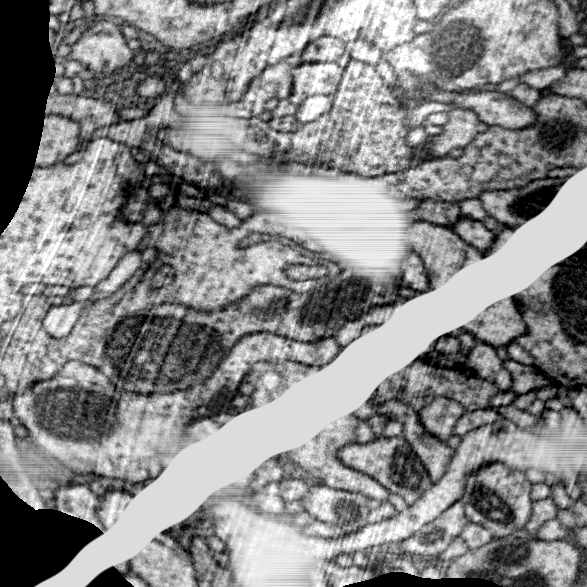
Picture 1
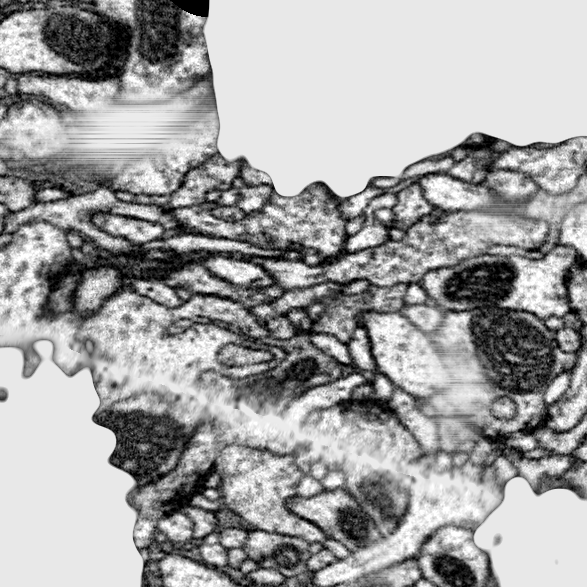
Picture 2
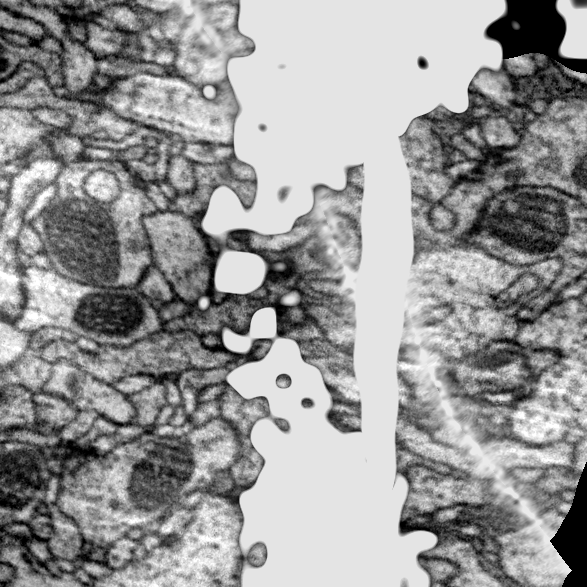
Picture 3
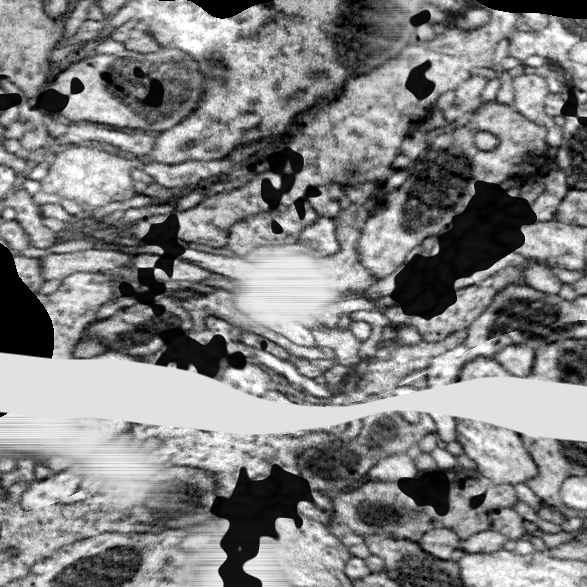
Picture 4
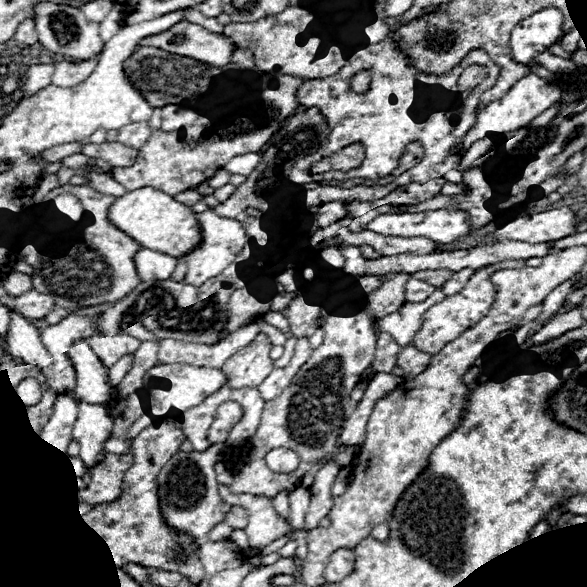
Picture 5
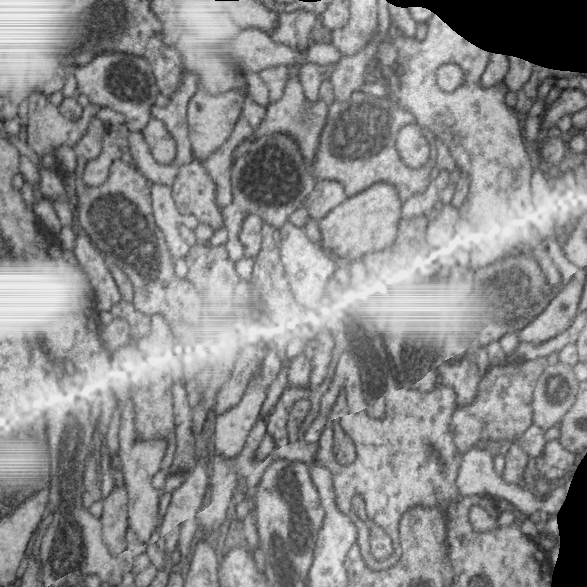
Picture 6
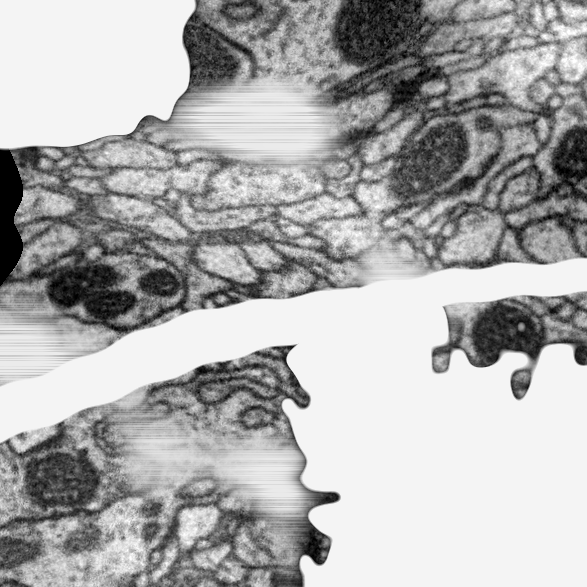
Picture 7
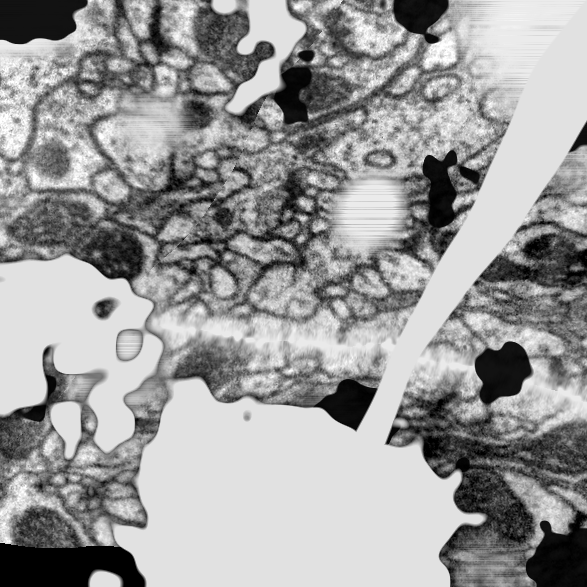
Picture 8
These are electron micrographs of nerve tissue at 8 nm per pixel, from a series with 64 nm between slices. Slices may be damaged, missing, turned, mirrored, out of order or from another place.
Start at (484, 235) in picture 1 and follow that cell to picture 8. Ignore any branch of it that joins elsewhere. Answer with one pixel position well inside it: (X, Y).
(107, 185)

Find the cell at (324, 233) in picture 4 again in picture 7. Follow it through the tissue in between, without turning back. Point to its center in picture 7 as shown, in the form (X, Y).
(324, 206)

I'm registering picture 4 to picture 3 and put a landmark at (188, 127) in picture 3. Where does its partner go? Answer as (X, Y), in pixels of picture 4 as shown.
(506, 566)

